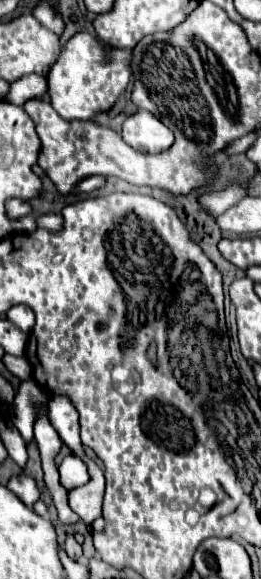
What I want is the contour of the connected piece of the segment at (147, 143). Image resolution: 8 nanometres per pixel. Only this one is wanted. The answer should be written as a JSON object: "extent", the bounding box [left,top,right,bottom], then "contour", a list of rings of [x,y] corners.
{"extent":[122,111,174,153],"contour":[[[136,111],[122,125],[124,143],[142,153],[162,153],[172,147],[174,133],[150,111]]]}

